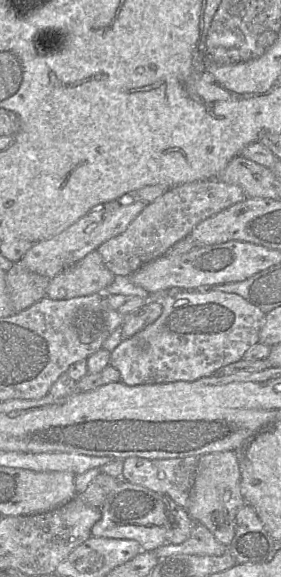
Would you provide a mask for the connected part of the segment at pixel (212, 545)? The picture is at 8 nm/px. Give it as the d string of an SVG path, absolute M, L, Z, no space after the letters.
M195 522L190 536L183 543L165 543L154 554L160 559L174 554L221 556L226 552L227 546L221 544L204 525Z

